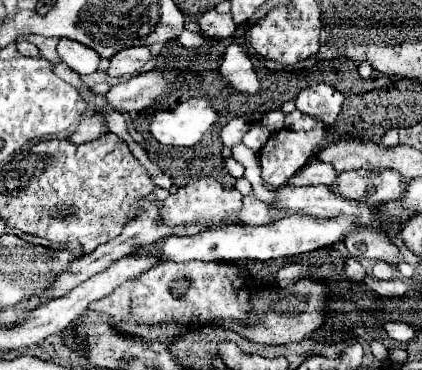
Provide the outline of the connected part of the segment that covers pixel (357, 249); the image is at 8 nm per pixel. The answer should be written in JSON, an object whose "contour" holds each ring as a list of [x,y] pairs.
{"contour":[[[360,228],[358,232],[350,232],[344,240],[344,246],[352,258],[372,258],[372,260],[386,260],[392,264],[400,262],[398,246],[394,246],[382,232],[374,228]]]}

